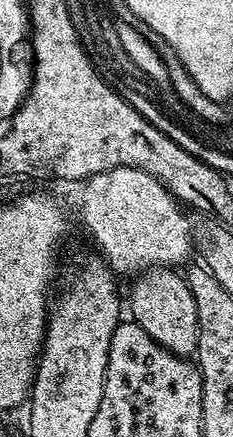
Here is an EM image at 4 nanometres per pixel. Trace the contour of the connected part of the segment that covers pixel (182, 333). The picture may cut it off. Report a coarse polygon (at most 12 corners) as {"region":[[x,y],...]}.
{"region":[[147,268],[128,312],[161,348],[198,350],[196,298],[174,268]]}

